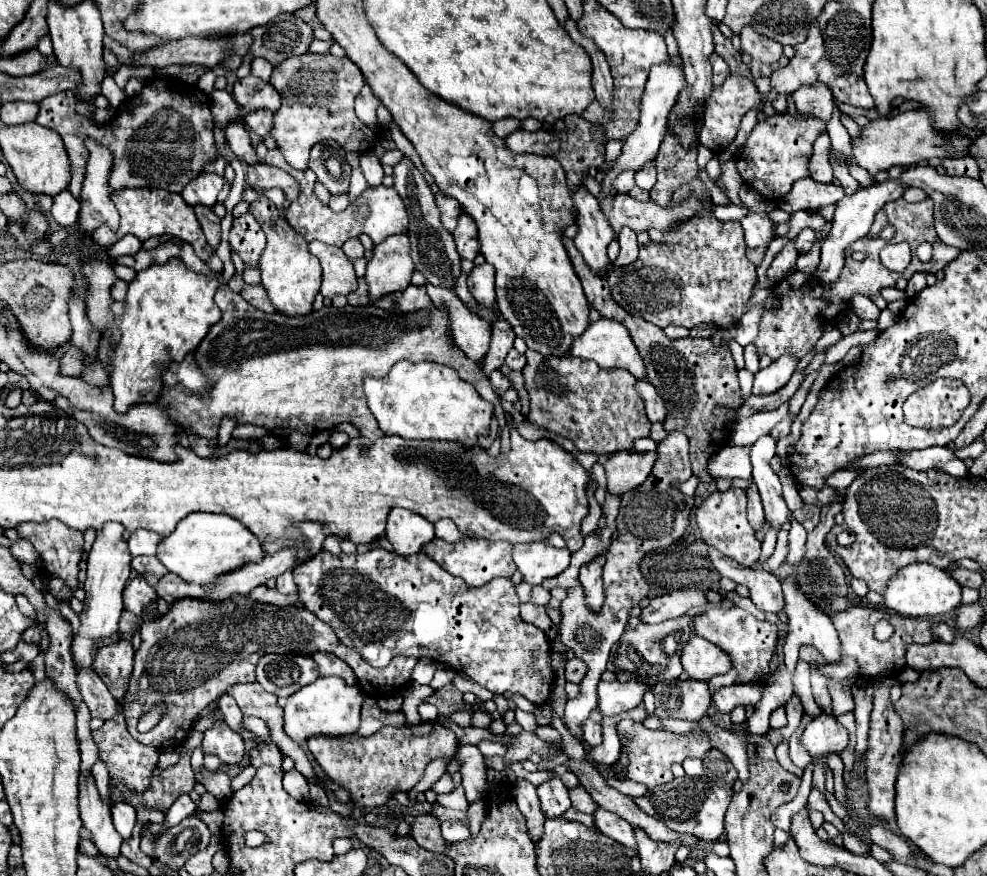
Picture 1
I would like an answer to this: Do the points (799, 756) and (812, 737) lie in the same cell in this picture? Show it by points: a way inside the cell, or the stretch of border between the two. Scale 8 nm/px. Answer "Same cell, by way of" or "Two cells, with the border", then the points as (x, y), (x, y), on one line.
Two cells, with the border (813, 720), (811, 723), (805, 724), (804, 732), (800, 735), (800, 743), (804, 745), (804, 749), (813, 758)

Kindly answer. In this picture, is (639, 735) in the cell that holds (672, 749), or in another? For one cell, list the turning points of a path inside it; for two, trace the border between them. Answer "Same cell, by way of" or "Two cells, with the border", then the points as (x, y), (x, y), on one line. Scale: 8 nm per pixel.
Same cell, by way of (656, 742)

